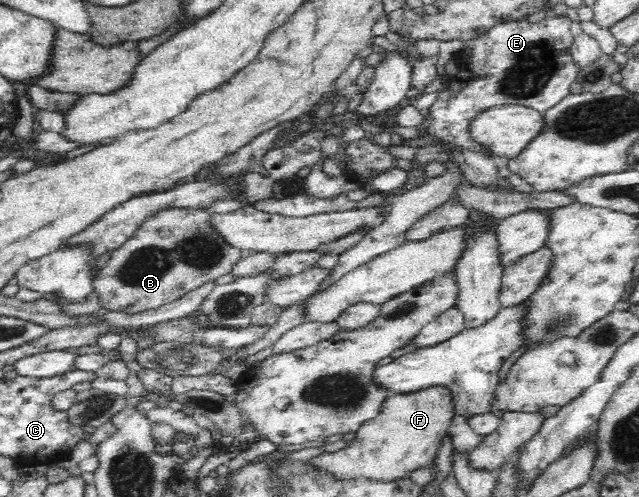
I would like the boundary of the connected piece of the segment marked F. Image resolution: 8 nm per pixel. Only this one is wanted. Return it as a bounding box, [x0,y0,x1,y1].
[313,385,455,480]

